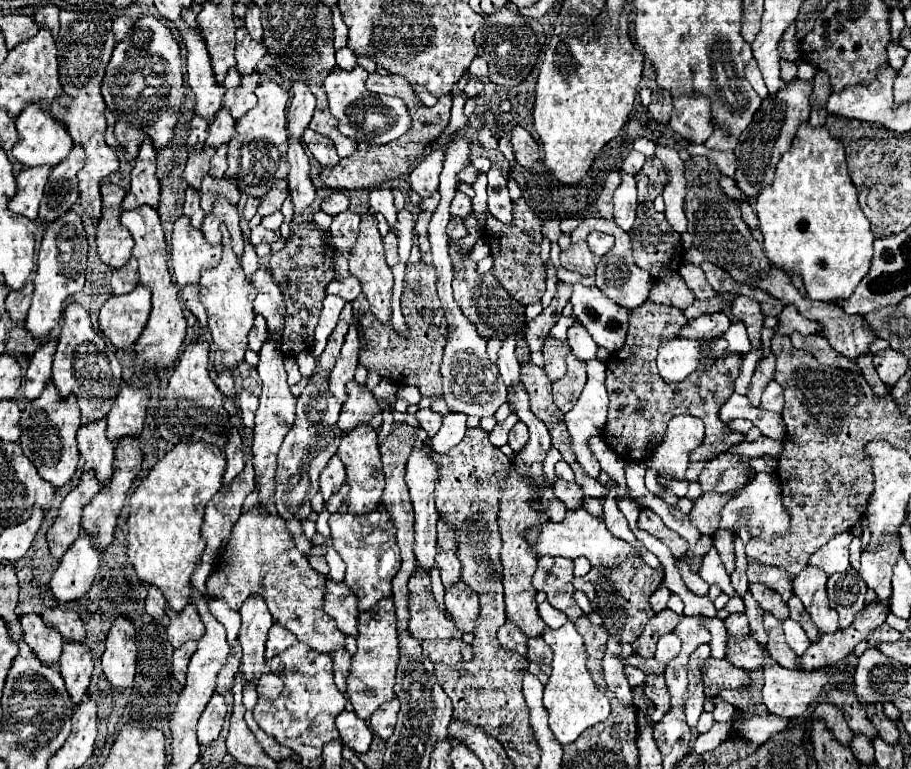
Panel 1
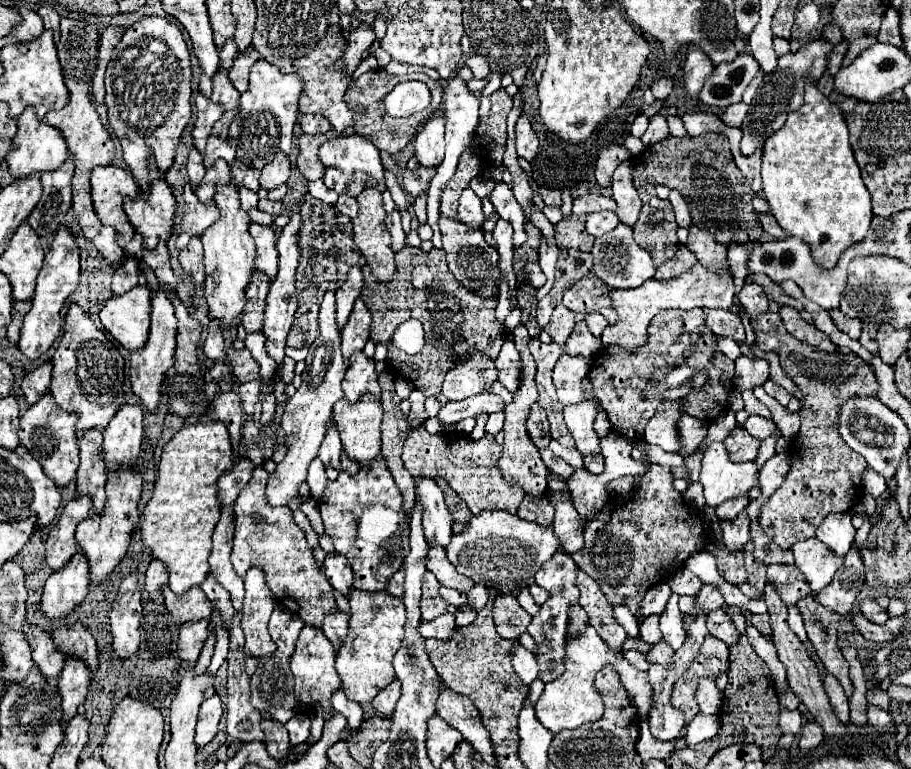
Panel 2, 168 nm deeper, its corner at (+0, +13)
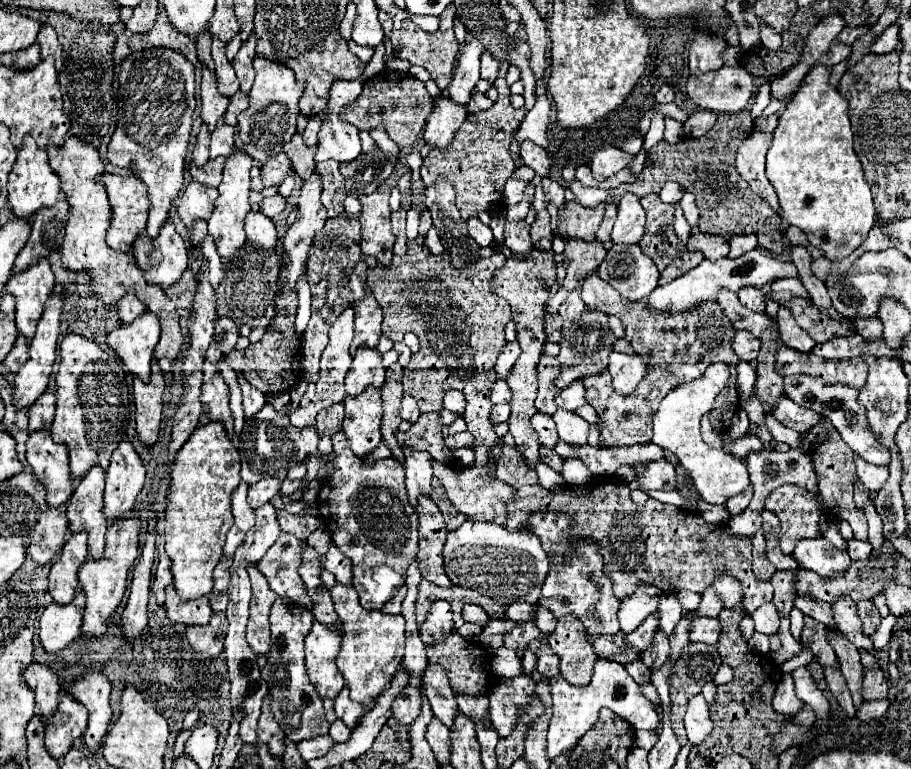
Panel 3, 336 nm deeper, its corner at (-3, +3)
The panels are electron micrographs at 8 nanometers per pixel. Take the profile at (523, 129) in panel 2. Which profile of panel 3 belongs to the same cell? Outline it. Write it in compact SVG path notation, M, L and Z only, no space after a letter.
M522 142L520 154L526 166L530 166L538 176L546 176L550 170L550 158L542 146L536 146L534 142Z

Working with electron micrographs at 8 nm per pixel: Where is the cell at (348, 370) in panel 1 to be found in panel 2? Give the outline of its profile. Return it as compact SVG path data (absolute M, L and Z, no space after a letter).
M361 298L355 300L355 306L351 310L349 322L345 324L341 336L341 350L345 352L345 360L351 356L351 352L355 350L363 350L363 346L369 340L369 326L371 326L371 314L365 306L365 302Z

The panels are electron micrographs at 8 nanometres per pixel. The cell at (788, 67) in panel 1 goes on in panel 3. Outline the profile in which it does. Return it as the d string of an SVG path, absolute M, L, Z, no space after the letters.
M760 20L760 24L762 24L762 32L760 32L762 44L764 44L768 50L778 50L780 44L782 44L782 36L776 34L776 32L774 32L770 26L766 26L762 20Z

